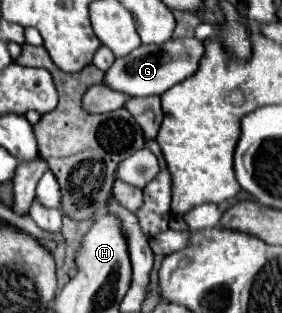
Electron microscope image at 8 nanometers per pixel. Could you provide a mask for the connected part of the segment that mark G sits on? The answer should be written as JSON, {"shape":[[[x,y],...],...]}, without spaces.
{"shape":[[[176,37],[168,39],[166,43],[158,45],[140,45],[128,57],[116,59],[114,65],[106,71],[104,83],[112,89],[128,93],[132,97],[148,97],[148,95],[162,95],[176,83],[192,77],[198,69],[200,59],[204,57],[204,43],[196,37]]]}

